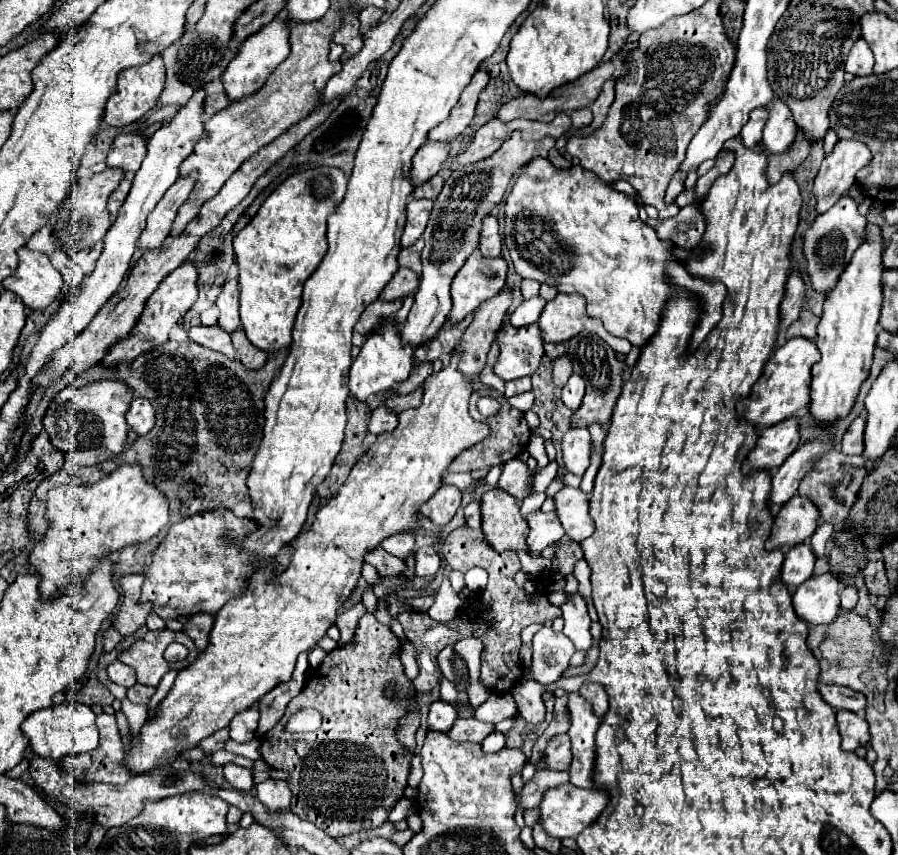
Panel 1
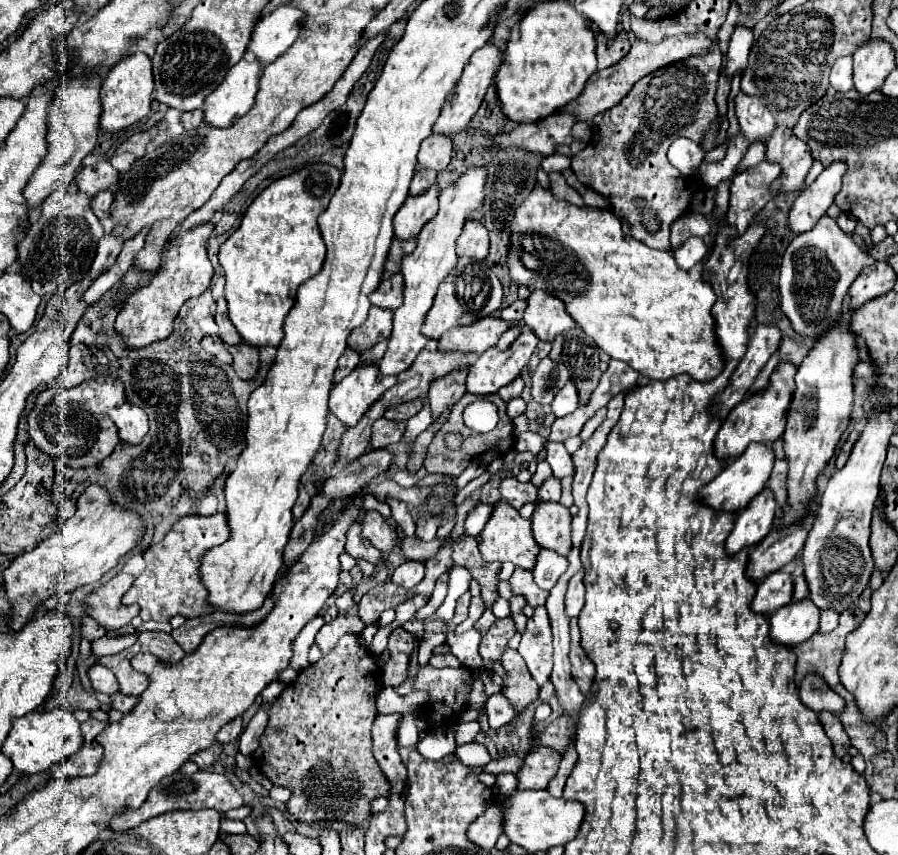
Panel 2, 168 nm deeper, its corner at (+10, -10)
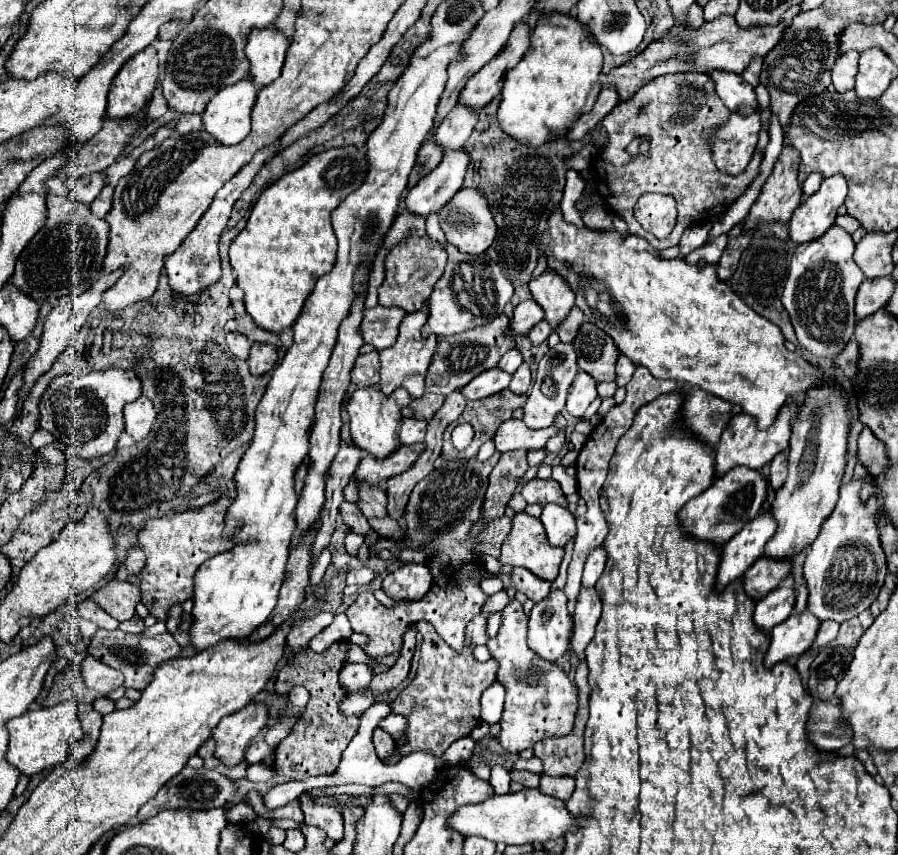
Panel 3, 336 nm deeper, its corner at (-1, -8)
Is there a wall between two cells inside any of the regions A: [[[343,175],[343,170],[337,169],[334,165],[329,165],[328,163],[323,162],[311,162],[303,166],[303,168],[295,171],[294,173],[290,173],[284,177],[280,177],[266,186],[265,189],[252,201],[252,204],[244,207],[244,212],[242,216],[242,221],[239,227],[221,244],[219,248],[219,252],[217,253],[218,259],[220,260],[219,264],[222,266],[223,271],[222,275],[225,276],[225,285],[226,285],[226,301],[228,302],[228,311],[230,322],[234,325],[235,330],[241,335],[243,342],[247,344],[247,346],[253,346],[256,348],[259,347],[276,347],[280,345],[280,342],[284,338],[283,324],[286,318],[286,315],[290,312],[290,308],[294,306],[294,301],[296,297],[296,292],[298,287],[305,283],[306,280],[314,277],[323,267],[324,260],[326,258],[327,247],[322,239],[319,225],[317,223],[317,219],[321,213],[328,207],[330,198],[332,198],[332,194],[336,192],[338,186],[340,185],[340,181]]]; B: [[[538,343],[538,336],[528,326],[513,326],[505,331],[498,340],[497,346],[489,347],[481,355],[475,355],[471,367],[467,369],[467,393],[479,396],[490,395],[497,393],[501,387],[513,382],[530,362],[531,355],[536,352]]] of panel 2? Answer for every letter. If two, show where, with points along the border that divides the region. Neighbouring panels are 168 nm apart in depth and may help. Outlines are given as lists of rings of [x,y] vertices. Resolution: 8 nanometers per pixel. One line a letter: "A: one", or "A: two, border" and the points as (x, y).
A: one
B: two, border (522, 327), (515, 339), (505, 350), (502, 351), (496, 346)

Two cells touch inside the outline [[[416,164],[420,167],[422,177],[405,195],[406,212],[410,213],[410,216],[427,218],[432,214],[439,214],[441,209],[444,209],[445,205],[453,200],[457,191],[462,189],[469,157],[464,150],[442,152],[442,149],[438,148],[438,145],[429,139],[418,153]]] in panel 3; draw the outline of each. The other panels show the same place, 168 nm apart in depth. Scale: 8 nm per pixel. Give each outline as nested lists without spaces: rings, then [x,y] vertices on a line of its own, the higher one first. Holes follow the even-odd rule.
[[[431,139],[425,142],[424,148],[418,153],[418,161],[416,164],[420,167],[420,175],[425,176],[427,173],[437,168],[437,164],[441,163],[444,152],[434,144]]]
[[[464,150],[444,152],[441,163],[408,190],[405,205],[410,216],[427,218],[439,214],[457,191],[462,189],[469,164],[469,157]]]

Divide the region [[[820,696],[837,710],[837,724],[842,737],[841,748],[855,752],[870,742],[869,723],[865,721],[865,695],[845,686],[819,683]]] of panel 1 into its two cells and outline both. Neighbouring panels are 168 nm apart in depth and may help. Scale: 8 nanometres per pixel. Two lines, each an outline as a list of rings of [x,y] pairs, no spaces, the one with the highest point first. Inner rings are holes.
[[[819,683],[820,696],[834,710],[853,711],[864,714],[867,700],[865,695],[845,686]]]
[[[837,710],[837,724],[842,737],[841,748],[846,752],[855,752],[870,742],[869,723],[864,714],[853,711]]]

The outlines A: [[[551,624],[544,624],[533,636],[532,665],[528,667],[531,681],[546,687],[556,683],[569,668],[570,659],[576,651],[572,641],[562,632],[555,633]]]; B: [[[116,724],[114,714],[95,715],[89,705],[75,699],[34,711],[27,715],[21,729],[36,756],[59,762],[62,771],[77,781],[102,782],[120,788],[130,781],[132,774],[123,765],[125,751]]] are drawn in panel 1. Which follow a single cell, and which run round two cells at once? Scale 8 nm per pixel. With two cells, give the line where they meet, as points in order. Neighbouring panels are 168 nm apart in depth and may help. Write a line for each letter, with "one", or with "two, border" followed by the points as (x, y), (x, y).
A: one
B: two, border (97, 715), (94, 719), (98, 729), (96, 747), (89, 752), (67, 755), (59, 762)

